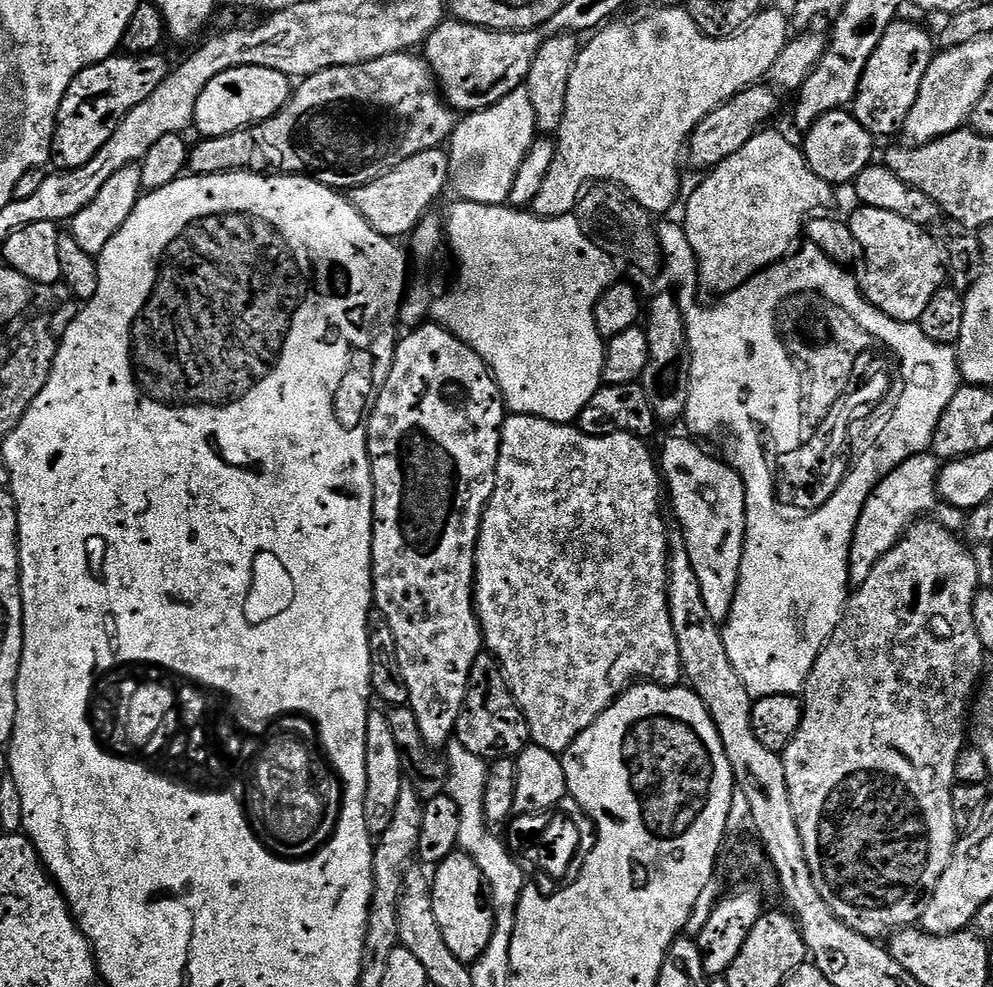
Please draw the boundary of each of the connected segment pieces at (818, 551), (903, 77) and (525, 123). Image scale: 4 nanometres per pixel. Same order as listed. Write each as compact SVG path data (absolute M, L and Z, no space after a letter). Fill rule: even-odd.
M804 246L799 250L793 251L792 255L787 256L785 260L780 260L777 264L772 264L766 270L762 270L757 276L750 278L742 286L735 288L733 292L727 292L726 295L719 297L715 301L717 304L713 308L691 309L689 307L684 314L684 325L688 331L688 353L692 359L692 365L690 366L688 401L686 402L686 410L682 417L683 423L686 422L692 427L693 433L691 432L691 435L696 438L701 438L700 436L712 436L719 428L725 428L732 435L733 452L730 460L736 471L740 473L740 477L744 483L744 493L746 494L746 534L744 535L744 553L742 554L742 566L740 567L740 581L738 582L738 590L734 594L734 602L732 603L730 614L727 620L723 621L722 631L724 641L726 642L726 654L730 654L730 662L734 662L734 670L738 670L738 678L742 678L742 686L746 686L746 690L753 698L777 696L778 694L794 696L803 693L804 683L808 681L808 675L818 658L818 654L828 645L828 640L832 637L834 630L840 625L840 619L844 616L844 606L848 603L850 595L848 563L850 562L851 542L854 538L855 526L858 524L859 515L862 514L863 504L870 498L870 494L874 488L891 471L894 471L900 463L906 462L911 456L927 453L931 449L932 439L934 438L934 426L938 426L938 418L942 418L942 410L946 410L946 406L950 406L950 398L954 398L954 394L962 386L960 363L956 357L955 347L951 344L930 342L930 338L926 338L926 334L922 334L919 323L901 324L899 320L890 318L881 312L877 316L872 316L872 312L864 312L864 303L868 300L860 290L859 279L855 275L851 276L848 272L851 271L845 265L835 264L821 248ZM807 287L820 288L821 291L827 292L828 296L832 297L832 300L835 300L836 303L848 304L848 311L853 311L853 315L856 316L860 324L872 324L872 328L876 328L876 336L884 336L884 340L888 340L888 344L892 344L892 354L904 356L904 376L908 376L908 396L904 396L904 404L908 404L908 408L900 408L900 412L896 412L896 420L892 420L892 424L888 424L888 432L878 434L875 442L867 445L868 456L864 456L864 468L859 468L852 475L852 480L848 480L848 484L844 484L844 488L840 488L840 492L836 495L836 500L832 500L832 504L828 504L828 508L824 508L824 512L816 512L816 516L812 516L812 520L804 520L801 524L784 524L784 520L780 520L780 516L776 516L776 508L772 505L772 484L770 483L768 468L765 468L764 458L760 453L758 426L760 428L762 426L768 426L768 428L788 428L788 434L802 432L802 424L800 424L800 383L797 381L796 372L792 372L792 364L788 364L787 354L772 356L772 344L774 348L772 317L776 315L772 304L780 304L780 296L788 296L788 292L797 292L801 288Z
M896 19L886 34L882 34L882 42L878 42L878 50L870 54L856 98L850 105L852 115L862 122L862 126L866 126L873 138L892 136L895 132L897 135L903 129L934 55L933 33L931 36L926 29L904 19Z
M521 86L494 106L480 112L467 113L457 119L456 128L446 144L450 174L448 183L459 199L479 204L509 203L508 196L532 143L538 137L534 105L530 102L527 87Z

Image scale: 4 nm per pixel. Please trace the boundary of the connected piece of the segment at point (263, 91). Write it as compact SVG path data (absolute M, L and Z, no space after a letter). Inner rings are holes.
M242 66L234 70L226 70L222 74L218 74L218 78L211 80L206 85L206 90L202 90L202 94L198 94L198 106L194 106L194 118L192 119L195 131L200 131L201 137L225 136L238 131L239 128L260 124L274 114L278 114L278 110L282 110L286 106L293 91L293 81L278 70L266 70L262 66Z

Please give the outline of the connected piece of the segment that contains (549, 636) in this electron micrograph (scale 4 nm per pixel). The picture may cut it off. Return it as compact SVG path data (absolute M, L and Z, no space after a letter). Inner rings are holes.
M505 415L504 425L500 431L500 453L498 454L498 466L496 467L496 485L494 494L484 511L484 517L480 523L480 537L476 543L476 586L474 589L474 603L476 616L480 620L480 632L484 635L484 648L500 663L504 669L504 681L508 684L512 697L528 723L528 734L531 743L542 746L546 750L562 754L592 725L592 723L607 710L618 697L627 692L637 682L651 682L661 686L676 686L681 683L684 670L682 658L678 652L678 638L674 638L674 626L670 622L670 610L668 609L668 554L670 551L670 539L668 540L668 528L664 525L664 516L660 513L660 492L662 496L662 473L658 467L657 457L647 448L645 441L638 436L632 436L629 432L615 432L612 436L587 436L579 427L572 424L555 424L549 420L543 420L537 416Z

